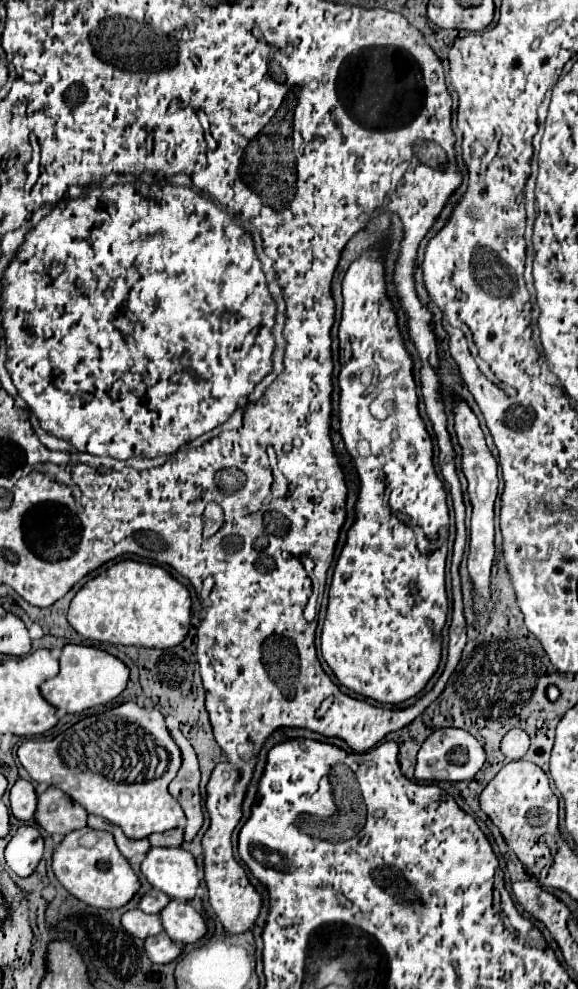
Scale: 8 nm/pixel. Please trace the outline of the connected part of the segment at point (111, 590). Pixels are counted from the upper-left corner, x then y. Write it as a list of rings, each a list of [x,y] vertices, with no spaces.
[[[120,561],[90,579],[72,599],[68,623],[86,639],[112,645],[170,649],[190,631],[190,591],[166,569],[150,563]]]

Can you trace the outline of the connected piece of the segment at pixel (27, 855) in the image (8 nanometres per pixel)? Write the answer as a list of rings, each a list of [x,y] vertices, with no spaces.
[[[24,825],[14,833],[6,847],[6,863],[16,875],[30,877],[42,859],[42,851],[44,841],[38,829]]]

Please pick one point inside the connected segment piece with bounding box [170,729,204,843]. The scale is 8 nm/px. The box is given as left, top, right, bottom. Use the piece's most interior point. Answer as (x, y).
(185, 788)

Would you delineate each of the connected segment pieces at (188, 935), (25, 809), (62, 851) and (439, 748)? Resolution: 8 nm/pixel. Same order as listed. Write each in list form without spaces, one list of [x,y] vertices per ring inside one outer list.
[[[170,901],[170,905],[160,913],[160,917],[164,933],[174,941],[196,943],[208,931],[204,917],[190,903],[184,901]]]
[[[18,779],[16,785],[10,789],[12,815],[20,821],[30,821],[30,819],[34,819],[36,805],[38,805],[38,799],[36,799],[34,785],[30,781]]]
[[[90,827],[68,833],[64,841],[56,845],[52,869],[66,891],[70,891],[80,901],[100,909],[124,907],[140,889],[138,875],[118,851],[114,837],[106,831],[94,831]]]
[[[438,729],[434,731],[418,751],[414,777],[416,781],[468,781],[484,765],[484,749],[476,737],[462,729]]]

